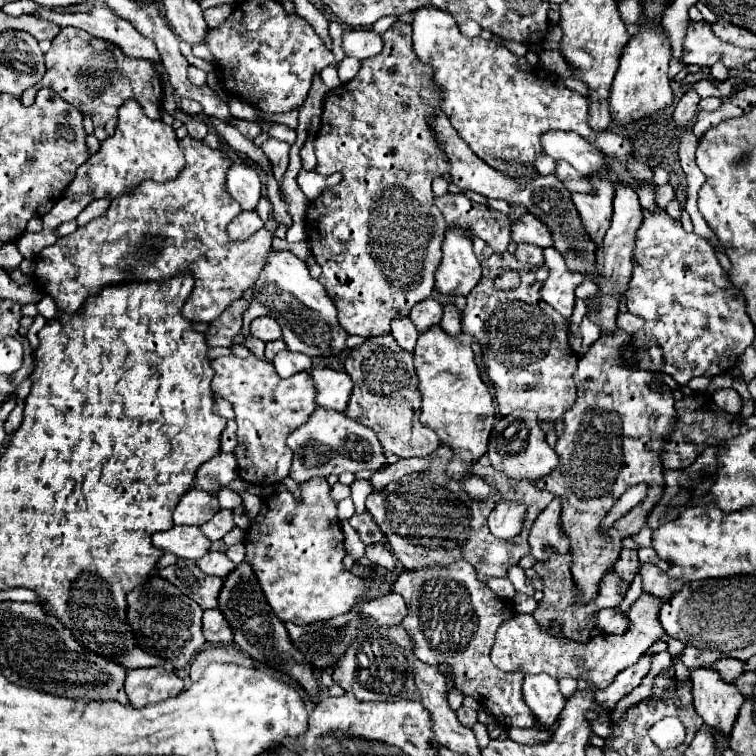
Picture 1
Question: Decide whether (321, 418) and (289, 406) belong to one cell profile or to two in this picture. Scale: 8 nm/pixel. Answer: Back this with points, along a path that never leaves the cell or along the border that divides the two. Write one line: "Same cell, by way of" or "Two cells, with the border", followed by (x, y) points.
Two cells, with the border (290, 476), (293, 451), (288, 447), (286, 439), (290, 436), (290, 433), (293, 433), (300, 425), (308, 421), (317, 406)

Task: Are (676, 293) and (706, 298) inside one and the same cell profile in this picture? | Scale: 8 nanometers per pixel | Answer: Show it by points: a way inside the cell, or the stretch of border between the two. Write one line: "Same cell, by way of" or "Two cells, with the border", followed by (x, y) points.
Same cell, by way of (703, 301)

